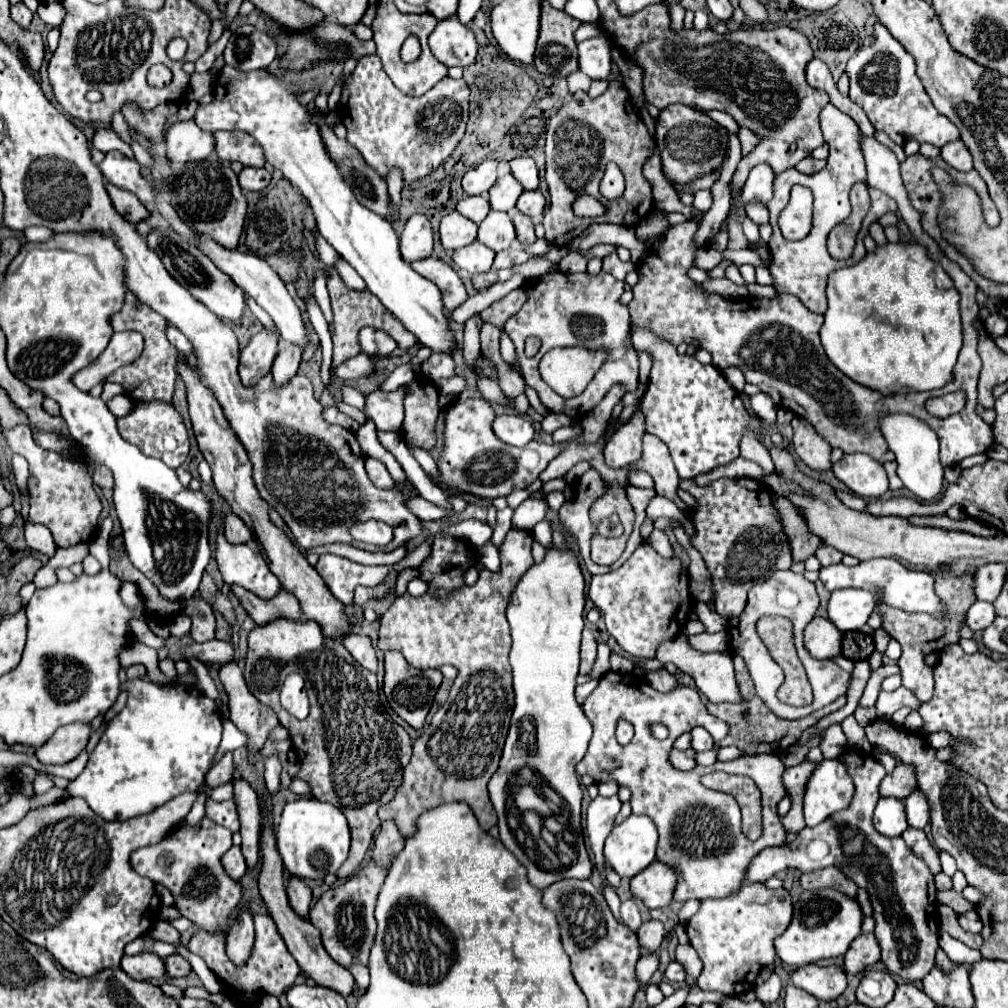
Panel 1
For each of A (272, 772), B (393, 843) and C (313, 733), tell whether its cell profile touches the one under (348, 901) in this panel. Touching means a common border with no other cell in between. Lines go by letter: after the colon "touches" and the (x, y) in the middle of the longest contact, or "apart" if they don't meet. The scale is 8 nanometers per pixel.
A: apart
B: touches (379, 866)
C: touches (350, 877)

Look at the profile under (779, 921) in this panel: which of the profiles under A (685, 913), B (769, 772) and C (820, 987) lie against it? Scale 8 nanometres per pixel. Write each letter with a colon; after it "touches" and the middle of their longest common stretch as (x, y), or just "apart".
A: touches (694, 914)
B: touches (722, 897)
C: apart

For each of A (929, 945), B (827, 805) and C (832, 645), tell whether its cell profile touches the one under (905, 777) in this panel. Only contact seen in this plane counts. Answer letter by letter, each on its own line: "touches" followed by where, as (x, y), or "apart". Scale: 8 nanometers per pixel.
A: touches (879, 785)
B: apart
C: apart

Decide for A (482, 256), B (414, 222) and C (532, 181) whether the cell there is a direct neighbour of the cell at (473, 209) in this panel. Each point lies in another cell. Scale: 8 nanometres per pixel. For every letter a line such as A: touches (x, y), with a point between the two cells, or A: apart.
A: apart
B: apart
C: apart

